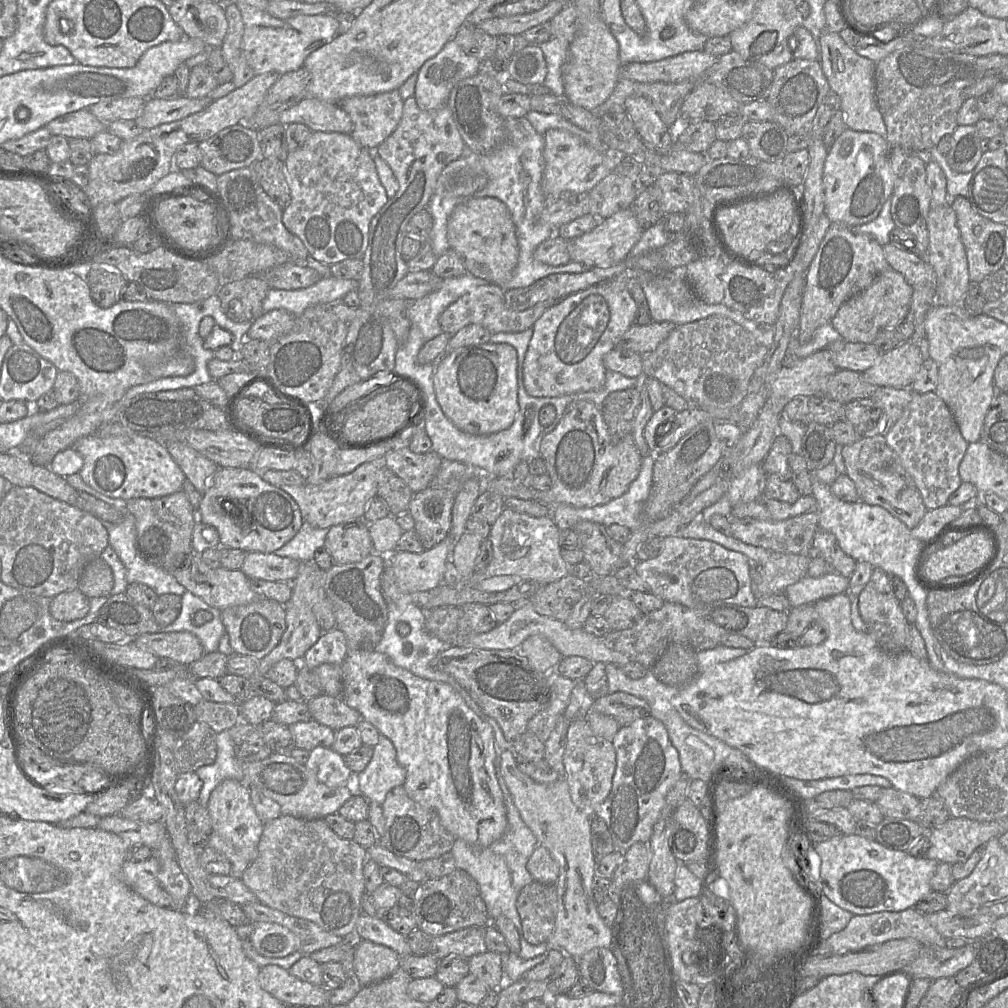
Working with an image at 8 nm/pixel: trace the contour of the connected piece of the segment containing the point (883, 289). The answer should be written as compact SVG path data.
M891 267L881 272L873 283L846 300L831 320L832 326L849 342L873 343L882 329L895 328L910 310L913 287Z

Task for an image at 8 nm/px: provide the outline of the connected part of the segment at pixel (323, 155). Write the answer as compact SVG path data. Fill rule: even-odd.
M317 131L302 147L286 154L284 165L291 194L291 203L282 212L287 230L300 238L309 256L323 264L362 259L370 222L389 199L369 149L348 134Z

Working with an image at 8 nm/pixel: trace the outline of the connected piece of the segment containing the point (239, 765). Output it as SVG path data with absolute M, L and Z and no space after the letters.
M228 730L217 734L217 757L213 764L203 766L195 771L203 785L198 802L207 807L214 788L226 779L244 782L243 763L235 754L234 742Z

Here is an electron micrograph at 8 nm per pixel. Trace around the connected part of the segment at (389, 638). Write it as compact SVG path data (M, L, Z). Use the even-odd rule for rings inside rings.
M393 602L388 603L388 622L384 631L382 640L376 646L374 650L384 653L391 661L404 668L414 675L428 680L444 682L451 685L459 694L463 697L466 704L485 722L487 722L493 729L495 743L498 751L508 750L514 755L518 755L514 749L513 742L509 742L505 739L504 734L495 719L486 715L479 705L472 699L468 692L450 675L436 670L431 667L431 661L443 651L446 651L453 645L446 643L440 639L429 634L425 629L426 611L417 606L416 604L410 604L407 607L399 607ZM399 622L407 623L410 627L410 633L406 636L402 636L397 631L397 625Z

